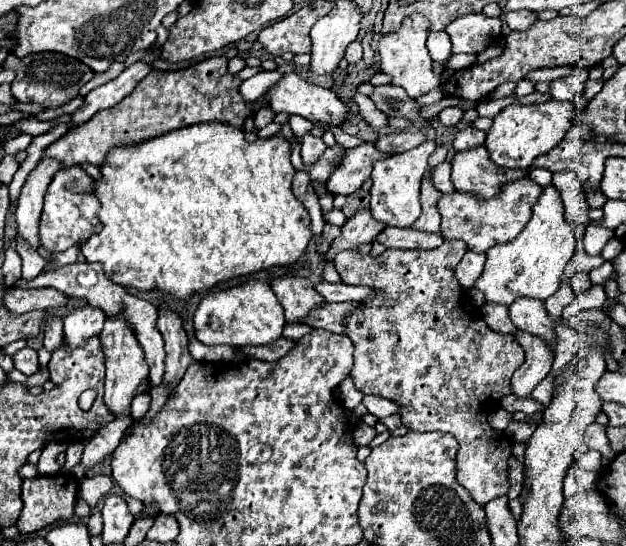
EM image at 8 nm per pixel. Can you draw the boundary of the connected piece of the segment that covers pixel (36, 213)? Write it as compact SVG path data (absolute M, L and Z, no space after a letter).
M42 158L38 166L28 174L18 198L18 234L30 244L32 250L38 248L38 218L42 212L42 200L48 190L48 184L58 170L62 170L62 164L58 160Z

